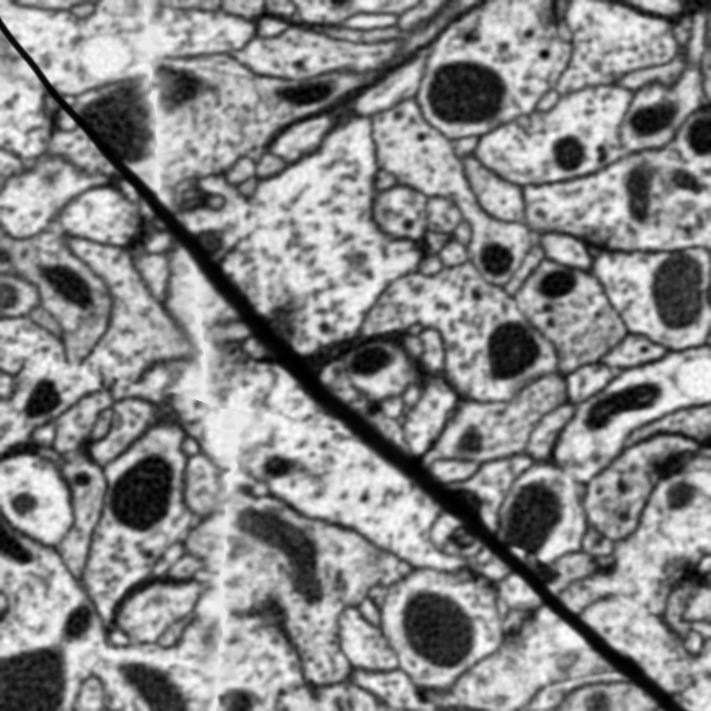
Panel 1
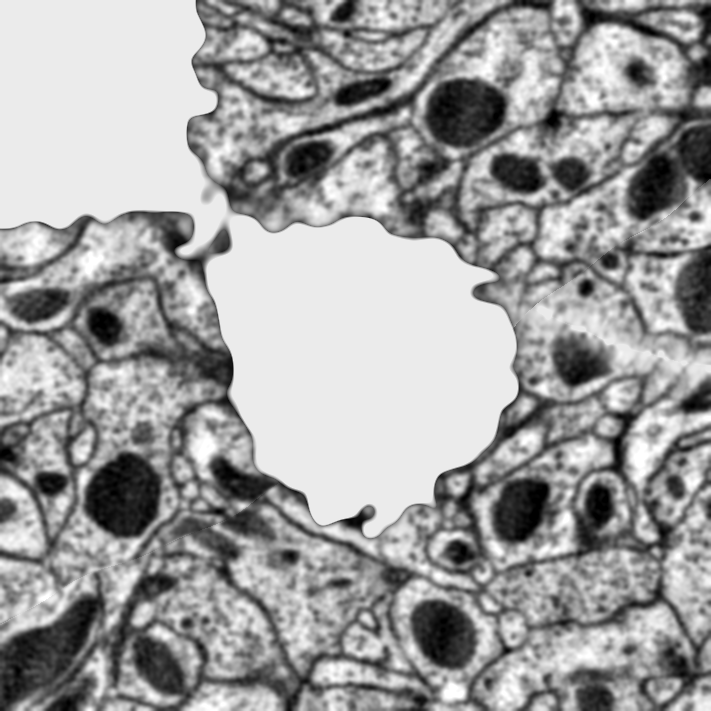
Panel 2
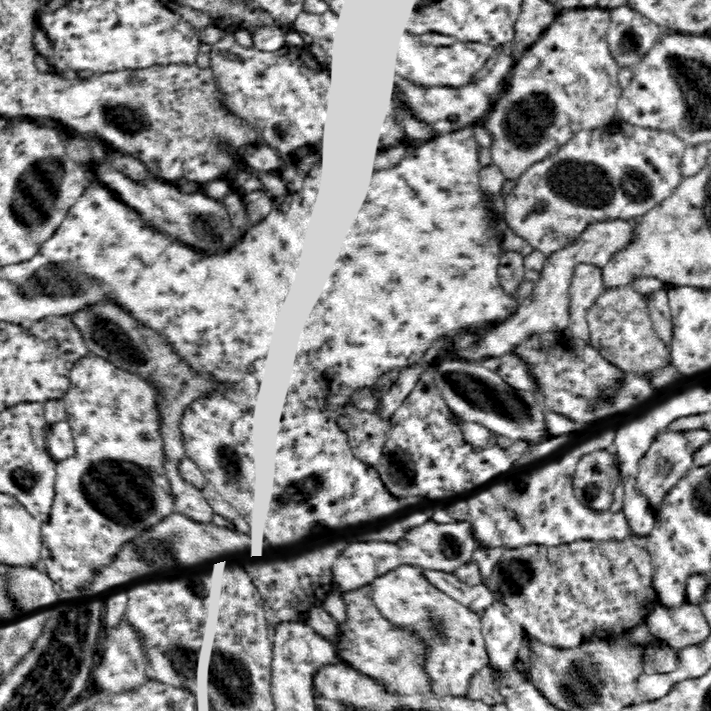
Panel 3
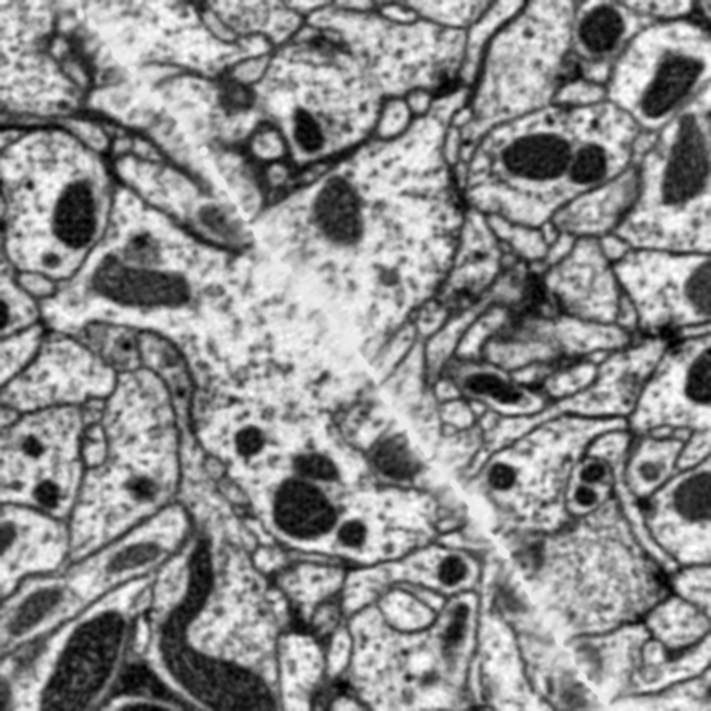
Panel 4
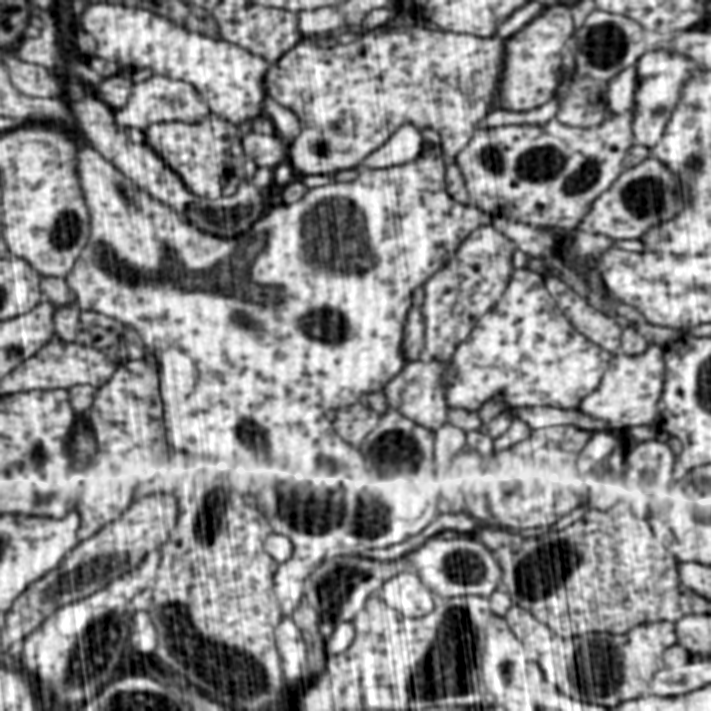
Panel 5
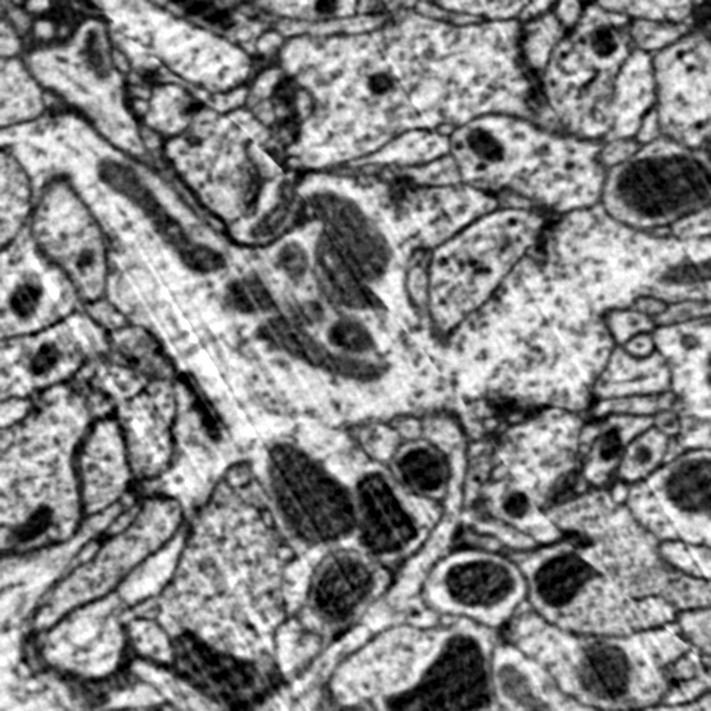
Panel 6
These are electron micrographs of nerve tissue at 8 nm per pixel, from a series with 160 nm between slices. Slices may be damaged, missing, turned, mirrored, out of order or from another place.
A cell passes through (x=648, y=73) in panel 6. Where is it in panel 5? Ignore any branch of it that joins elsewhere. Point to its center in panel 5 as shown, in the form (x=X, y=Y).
(x=620, y=90)

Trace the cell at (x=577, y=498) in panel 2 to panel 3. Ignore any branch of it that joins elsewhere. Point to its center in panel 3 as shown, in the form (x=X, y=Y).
(x=594, y=483)

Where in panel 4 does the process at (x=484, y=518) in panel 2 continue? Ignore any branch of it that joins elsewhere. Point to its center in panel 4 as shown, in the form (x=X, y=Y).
(x=521, y=489)

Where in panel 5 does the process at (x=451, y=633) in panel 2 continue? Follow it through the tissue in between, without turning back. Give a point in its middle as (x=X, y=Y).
(x=405, y=592)

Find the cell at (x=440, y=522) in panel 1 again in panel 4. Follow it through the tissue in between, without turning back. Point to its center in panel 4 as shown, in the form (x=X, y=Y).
(x=447, y=571)

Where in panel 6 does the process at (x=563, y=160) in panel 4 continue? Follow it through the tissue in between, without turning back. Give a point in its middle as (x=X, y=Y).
(x=497, y=153)

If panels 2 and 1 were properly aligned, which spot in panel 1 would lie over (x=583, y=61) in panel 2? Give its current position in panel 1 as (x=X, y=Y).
(x=586, y=43)

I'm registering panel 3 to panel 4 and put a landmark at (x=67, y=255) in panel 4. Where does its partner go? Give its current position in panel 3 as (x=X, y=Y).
(x=29, y=248)

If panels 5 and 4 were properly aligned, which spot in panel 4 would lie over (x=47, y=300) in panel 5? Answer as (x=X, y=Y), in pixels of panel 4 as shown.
(x=59, y=307)

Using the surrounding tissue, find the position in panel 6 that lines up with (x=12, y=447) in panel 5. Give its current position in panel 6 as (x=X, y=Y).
(x=31, y=460)

